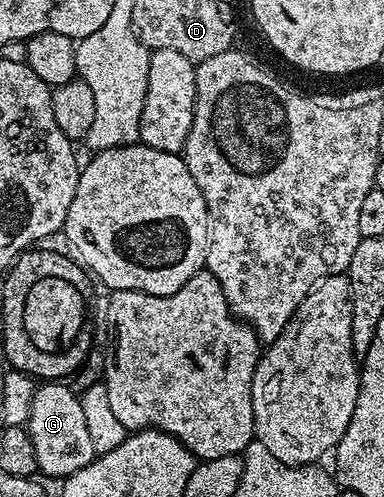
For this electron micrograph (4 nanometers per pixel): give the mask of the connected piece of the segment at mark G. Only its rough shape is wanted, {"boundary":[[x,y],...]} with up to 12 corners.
{"boundary":[[45,381],[27,430],[56,481],[95,458],[78,392]]}

